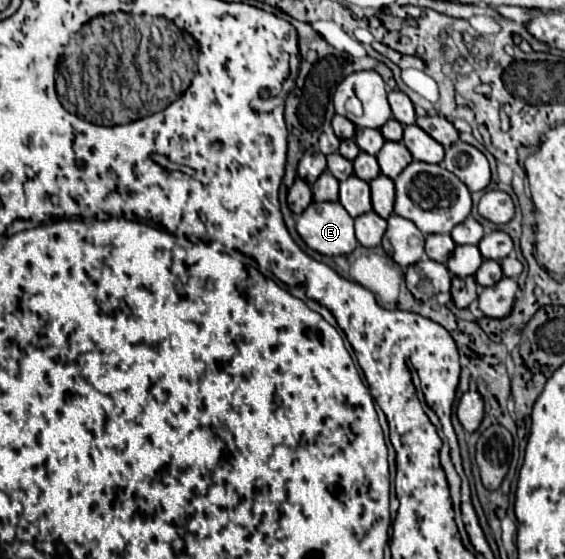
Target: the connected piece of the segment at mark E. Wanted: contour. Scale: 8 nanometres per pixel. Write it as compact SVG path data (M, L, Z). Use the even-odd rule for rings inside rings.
M313 202L297 220L303 242L325 256L351 254L357 248L353 218L339 202Z

